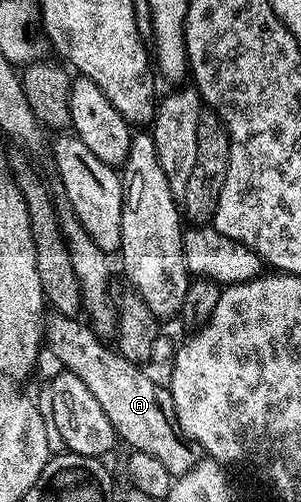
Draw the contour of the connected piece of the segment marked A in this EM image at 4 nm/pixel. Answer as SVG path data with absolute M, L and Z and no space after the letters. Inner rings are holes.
M58 313L52 314L52 316L52 319L50 316L45 323L46 350L49 349L55 354L56 361L60 363L58 366L62 370L72 371L74 375L81 377L81 381L85 381L85 385L89 385L89 393L93 393L93 397L97 397L97 402L101 404L101 409L105 409L105 417L109 417L116 436L122 442L124 439L131 451L149 453L149 457L161 461L161 465L165 465L165 469L169 469L172 477L185 475L192 471L197 462L197 455L192 444L181 434L179 425L175 421L173 397L170 390L164 384L162 387L161 384L154 383L143 372L142 366L129 361L124 355L116 353L112 348L112 352L107 347L103 347L99 351L100 336L96 335L86 322L83 322L84 324L78 323L80 321L78 318Z

